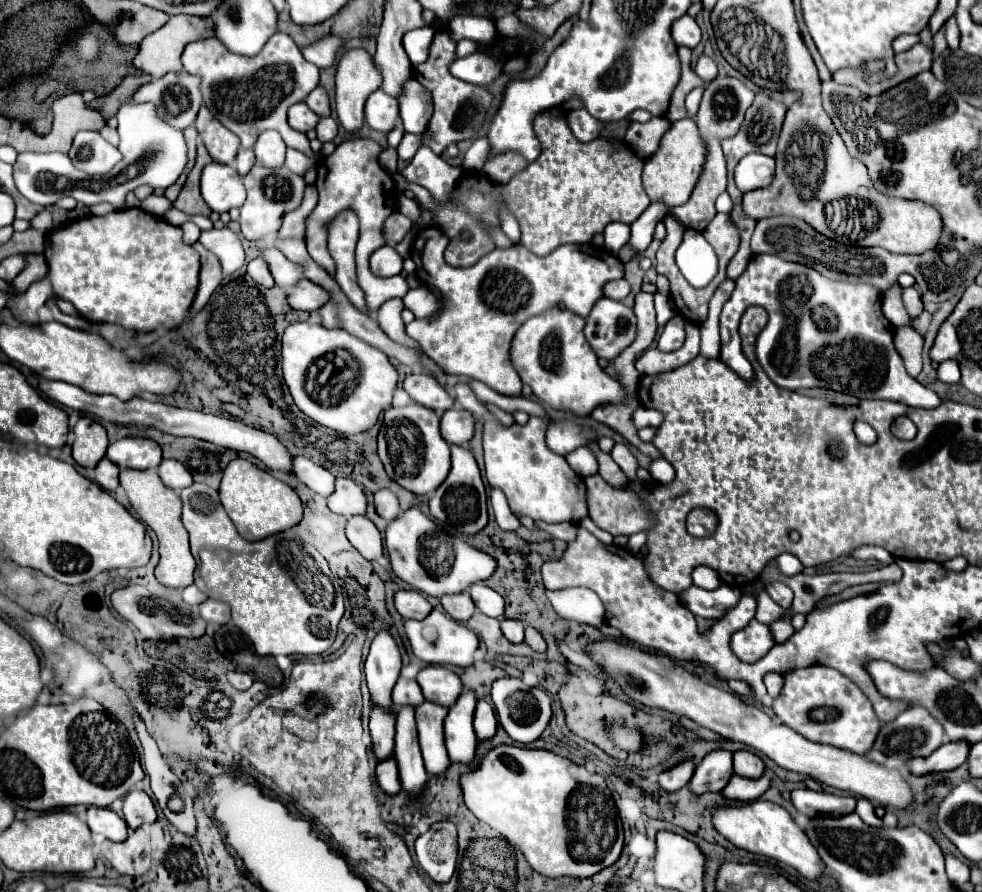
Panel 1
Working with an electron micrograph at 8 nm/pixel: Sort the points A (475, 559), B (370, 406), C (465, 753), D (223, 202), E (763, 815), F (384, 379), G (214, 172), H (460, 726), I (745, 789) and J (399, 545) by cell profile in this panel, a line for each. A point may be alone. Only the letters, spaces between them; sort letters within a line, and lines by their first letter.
A J
B F
C H
D G
E
I

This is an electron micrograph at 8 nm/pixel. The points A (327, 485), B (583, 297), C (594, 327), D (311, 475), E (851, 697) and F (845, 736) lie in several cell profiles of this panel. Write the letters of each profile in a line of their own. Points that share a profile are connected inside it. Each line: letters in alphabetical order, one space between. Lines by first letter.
A D
B
C
E F

